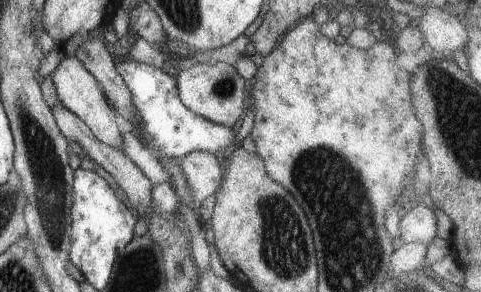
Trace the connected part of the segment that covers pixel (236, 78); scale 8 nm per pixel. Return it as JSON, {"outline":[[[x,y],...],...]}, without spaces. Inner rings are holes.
{"outline":[[[201,61],[177,74],[177,91],[180,102],[190,112],[223,127],[231,128],[243,112],[243,100],[248,91],[247,82],[236,72],[233,66],[217,62],[213,66]]]}

